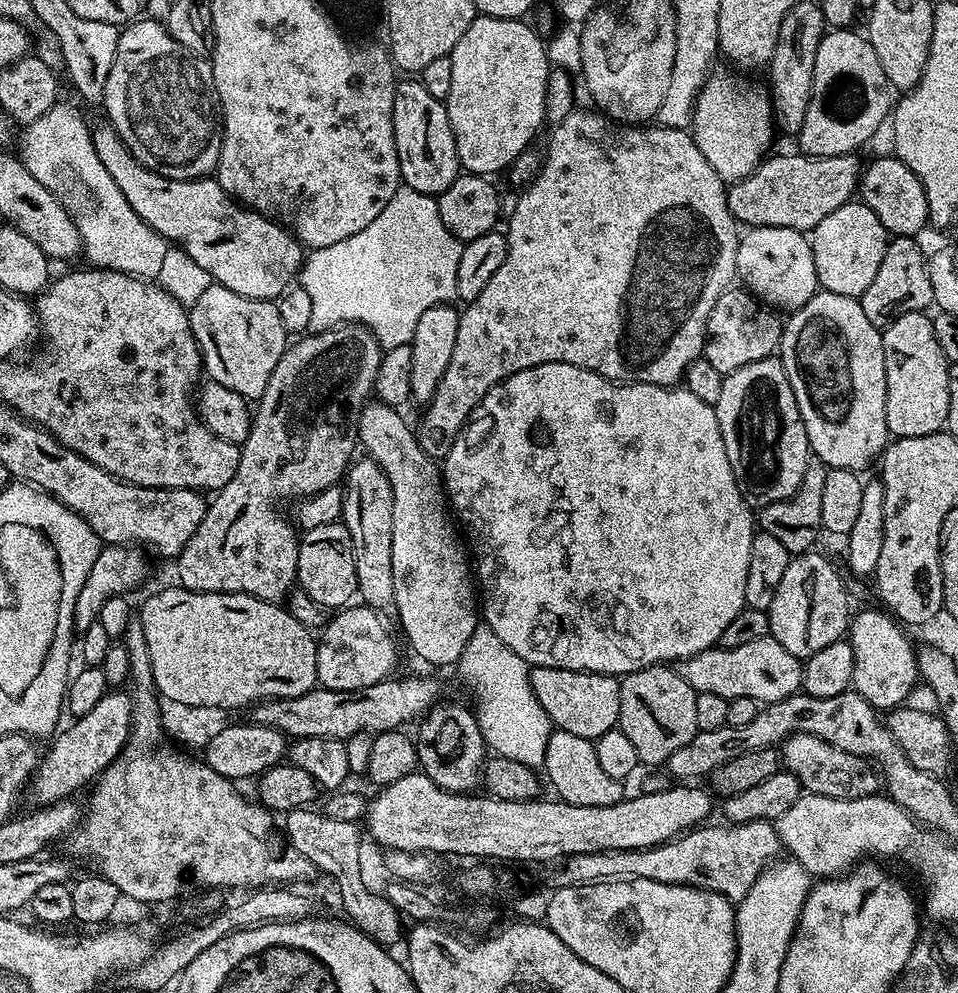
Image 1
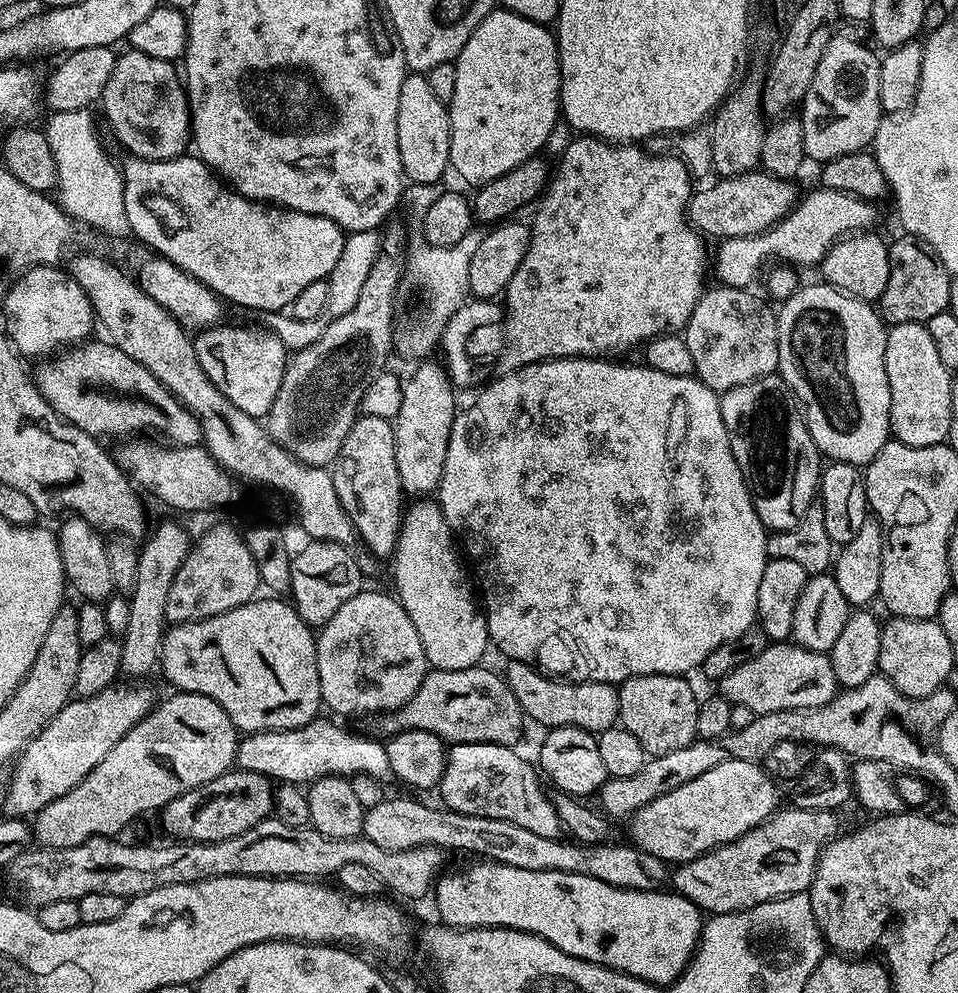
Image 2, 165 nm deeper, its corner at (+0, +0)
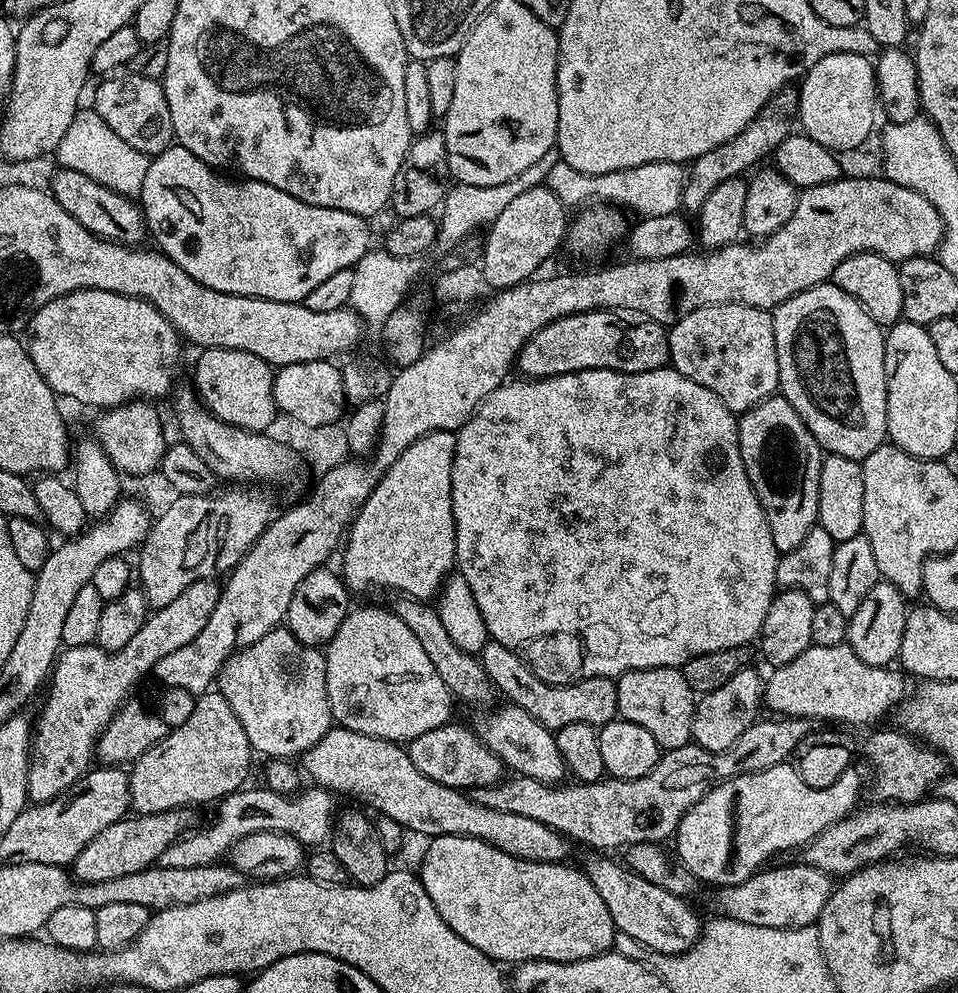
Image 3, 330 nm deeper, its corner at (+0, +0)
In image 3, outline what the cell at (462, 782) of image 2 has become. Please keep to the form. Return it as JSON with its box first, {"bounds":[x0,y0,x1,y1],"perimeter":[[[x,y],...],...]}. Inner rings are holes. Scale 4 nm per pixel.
{"bounds":[582,855,702,956],"perimeter":[[[611,855],[589,856],[592,857],[582,865],[582,871],[594,890],[598,890],[602,902],[606,902],[606,910],[610,910],[617,932],[630,934],[630,938],[642,942],[642,946],[650,946],[650,950],[667,956],[677,956],[693,948],[702,931],[702,919],[685,897],[675,896],[670,890],[662,890],[662,886],[646,882],[646,878],[634,874],[619,859],[611,860],[608,857]]]}

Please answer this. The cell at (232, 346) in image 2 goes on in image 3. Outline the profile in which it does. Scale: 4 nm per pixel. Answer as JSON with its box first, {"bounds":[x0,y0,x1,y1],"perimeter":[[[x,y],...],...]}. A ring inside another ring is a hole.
{"bounds":[194,348,278,432],"perimeter":[[[206,348],[199,355],[194,388],[209,412],[231,428],[264,432],[278,413],[272,393],[273,365],[258,358],[258,354],[246,354],[246,350]]]}

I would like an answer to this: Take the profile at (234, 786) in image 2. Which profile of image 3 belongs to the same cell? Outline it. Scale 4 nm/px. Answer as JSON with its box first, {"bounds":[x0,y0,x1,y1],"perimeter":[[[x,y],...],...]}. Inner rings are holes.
{"bounds":[73,807,193,884],"perimeter":[[[191,807],[171,808],[168,812],[155,812],[149,816],[136,814],[132,816],[133,820],[125,818],[114,822],[92,839],[75,859],[73,877],[81,883],[93,884],[123,878],[126,874],[153,867],[161,854],[193,827],[192,812]]]}

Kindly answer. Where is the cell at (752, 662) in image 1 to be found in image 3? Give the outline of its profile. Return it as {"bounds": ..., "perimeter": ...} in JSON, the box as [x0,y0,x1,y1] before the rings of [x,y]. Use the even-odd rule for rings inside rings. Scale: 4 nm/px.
{"bounds":[764,643,906,724],"perimeter":[[[848,643],[838,646],[818,646],[802,650],[794,662],[773,667],[764,685],[764,704],[769,713],[784,718],[807,720],[837,720],[840,724],[876,724],[891,713],[904,699],[906,676],[889,666],[868,666],[854,654]]]}

